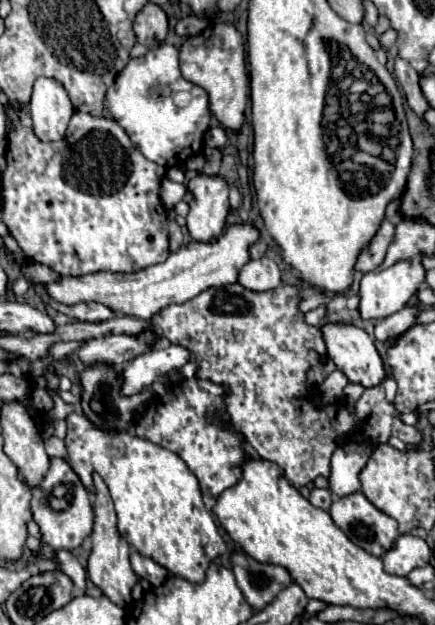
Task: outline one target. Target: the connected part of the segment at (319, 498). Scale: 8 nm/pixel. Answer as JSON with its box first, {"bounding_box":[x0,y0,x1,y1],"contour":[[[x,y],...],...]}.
{"bounding_box":[310,488,332,510],"contour":[[[314,488],[310,492],[310,504],[316,506],[316,508],[322,508],[322,510],[330,510],[330,506],[332,506],[332,494],[330,494],[330,490]]]}

